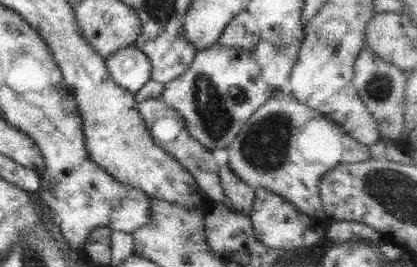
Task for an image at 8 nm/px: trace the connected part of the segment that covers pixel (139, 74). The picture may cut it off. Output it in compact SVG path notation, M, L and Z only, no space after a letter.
M136 46L117 50L105 63L112 79L133 95L150 80L150 59Z

